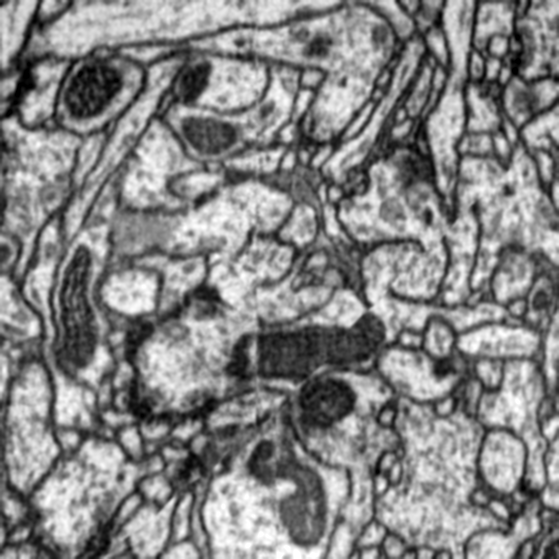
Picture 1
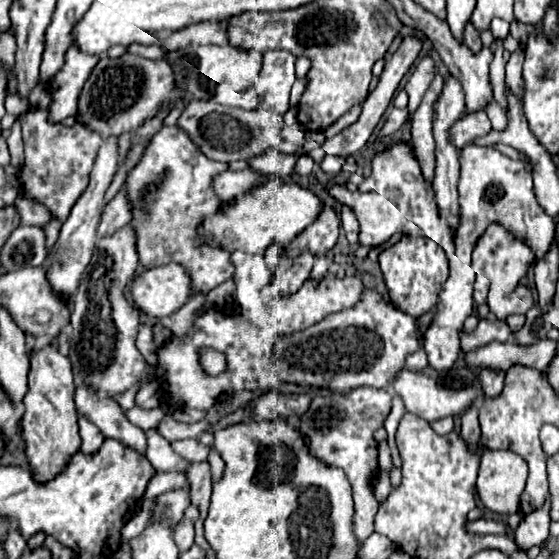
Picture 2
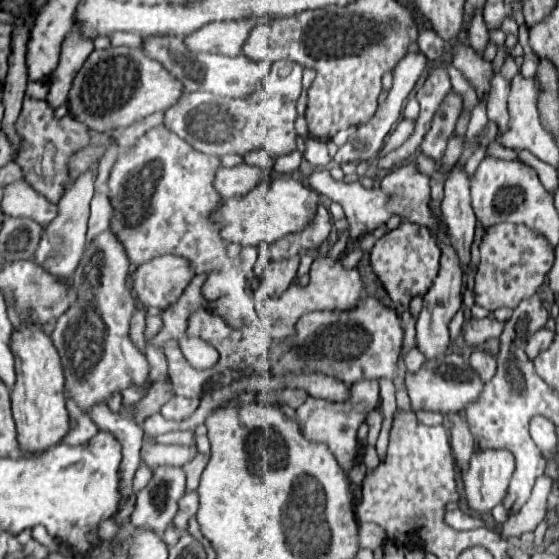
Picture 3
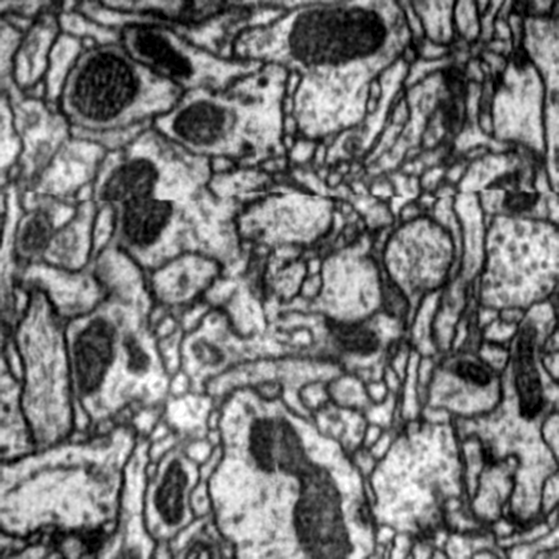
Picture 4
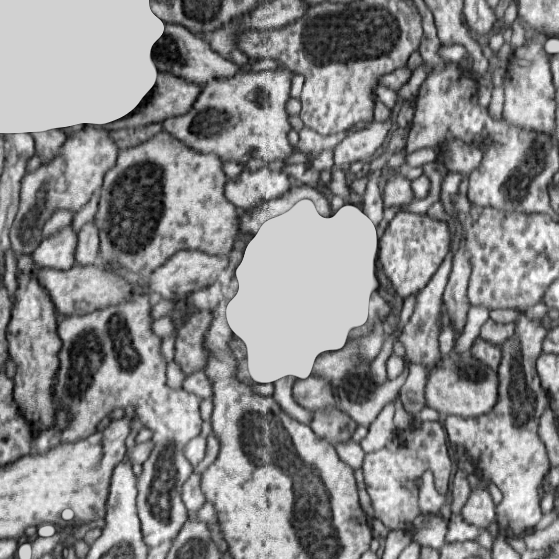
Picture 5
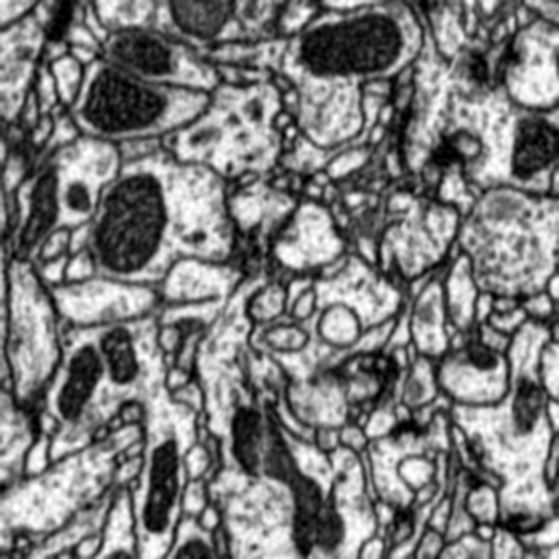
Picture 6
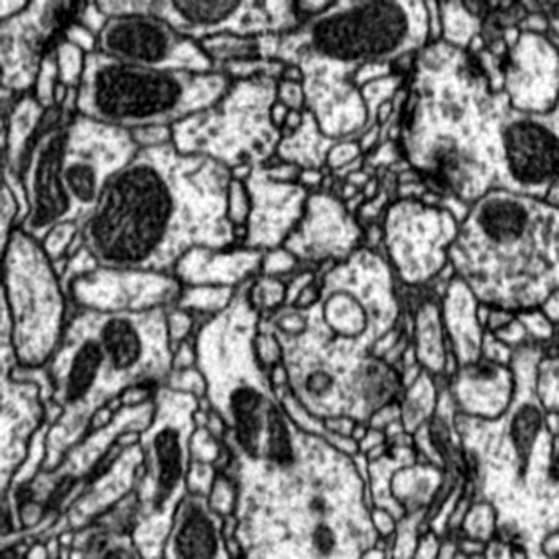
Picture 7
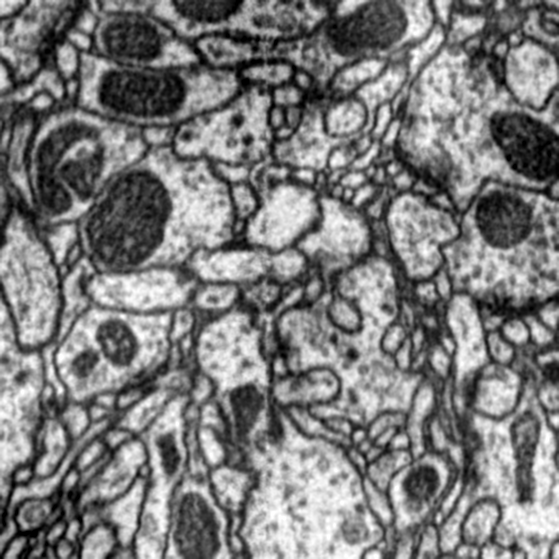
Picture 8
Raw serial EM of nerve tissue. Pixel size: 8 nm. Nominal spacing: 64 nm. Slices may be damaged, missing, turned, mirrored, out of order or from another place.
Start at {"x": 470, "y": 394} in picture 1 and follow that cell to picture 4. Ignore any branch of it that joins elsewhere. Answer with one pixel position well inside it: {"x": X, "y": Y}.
{"x": 474, "y": 454}

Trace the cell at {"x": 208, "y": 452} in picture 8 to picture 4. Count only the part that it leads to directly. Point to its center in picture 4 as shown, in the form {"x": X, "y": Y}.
{"x": 200, "y": 451}

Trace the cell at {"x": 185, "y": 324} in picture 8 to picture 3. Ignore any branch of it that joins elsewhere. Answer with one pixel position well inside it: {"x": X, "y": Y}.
{"x": 154, "y": 324}

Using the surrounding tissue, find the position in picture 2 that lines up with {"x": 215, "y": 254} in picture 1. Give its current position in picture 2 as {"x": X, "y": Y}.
{"x": 236, "y": 252}

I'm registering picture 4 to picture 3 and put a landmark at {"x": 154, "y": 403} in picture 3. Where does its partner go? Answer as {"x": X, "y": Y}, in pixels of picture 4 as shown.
{"x": 164, "y": 403}

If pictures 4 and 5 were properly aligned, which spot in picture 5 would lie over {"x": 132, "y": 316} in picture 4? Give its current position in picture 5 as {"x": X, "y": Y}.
{"x": 122, "y": 316}

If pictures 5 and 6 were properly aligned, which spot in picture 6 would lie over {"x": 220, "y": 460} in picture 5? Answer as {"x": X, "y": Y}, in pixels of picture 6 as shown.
{"x": 217, "y": 472}

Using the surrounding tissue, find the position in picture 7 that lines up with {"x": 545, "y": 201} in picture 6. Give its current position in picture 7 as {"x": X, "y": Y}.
{"x": 542, "y": 213}

